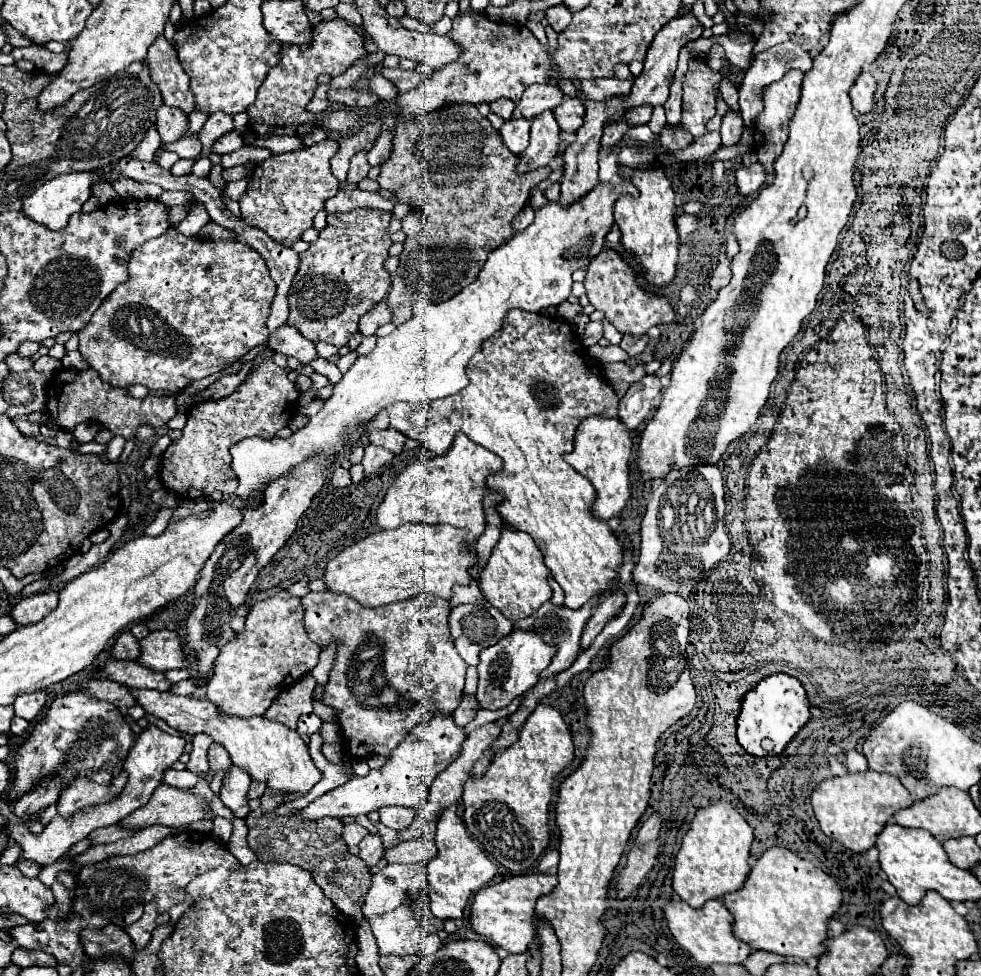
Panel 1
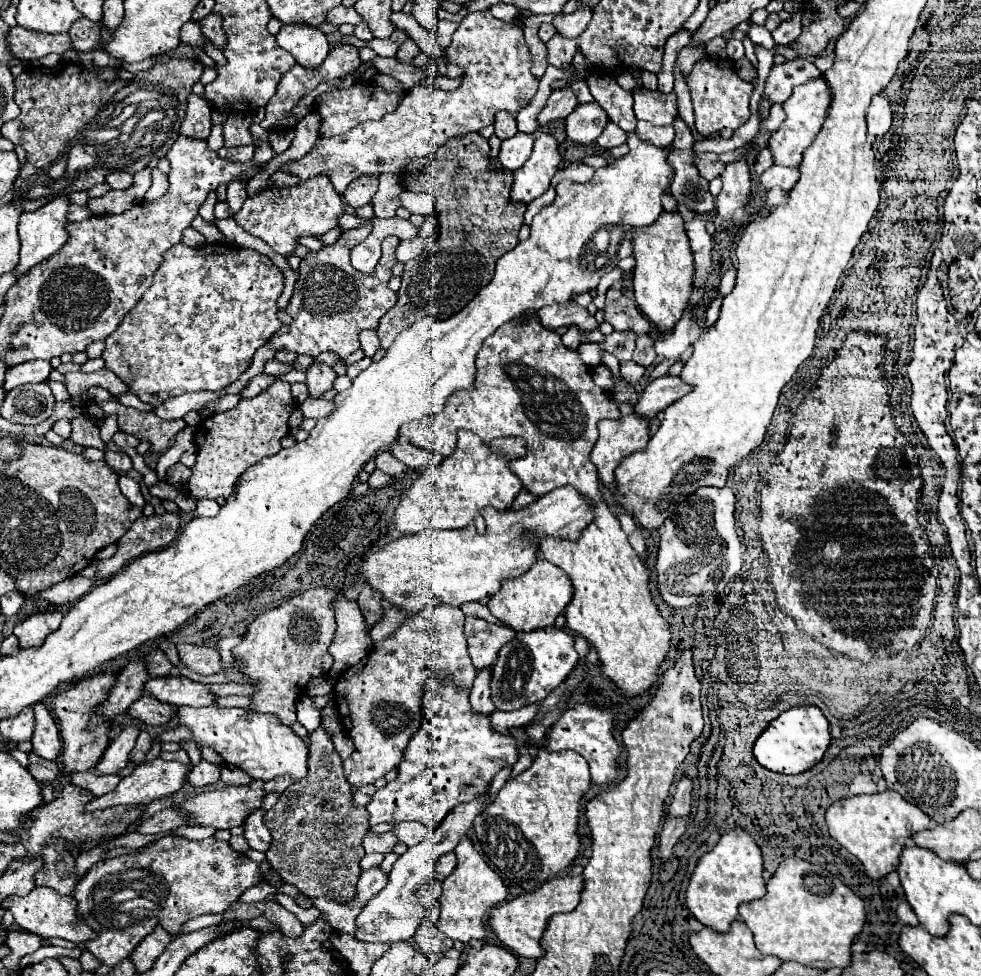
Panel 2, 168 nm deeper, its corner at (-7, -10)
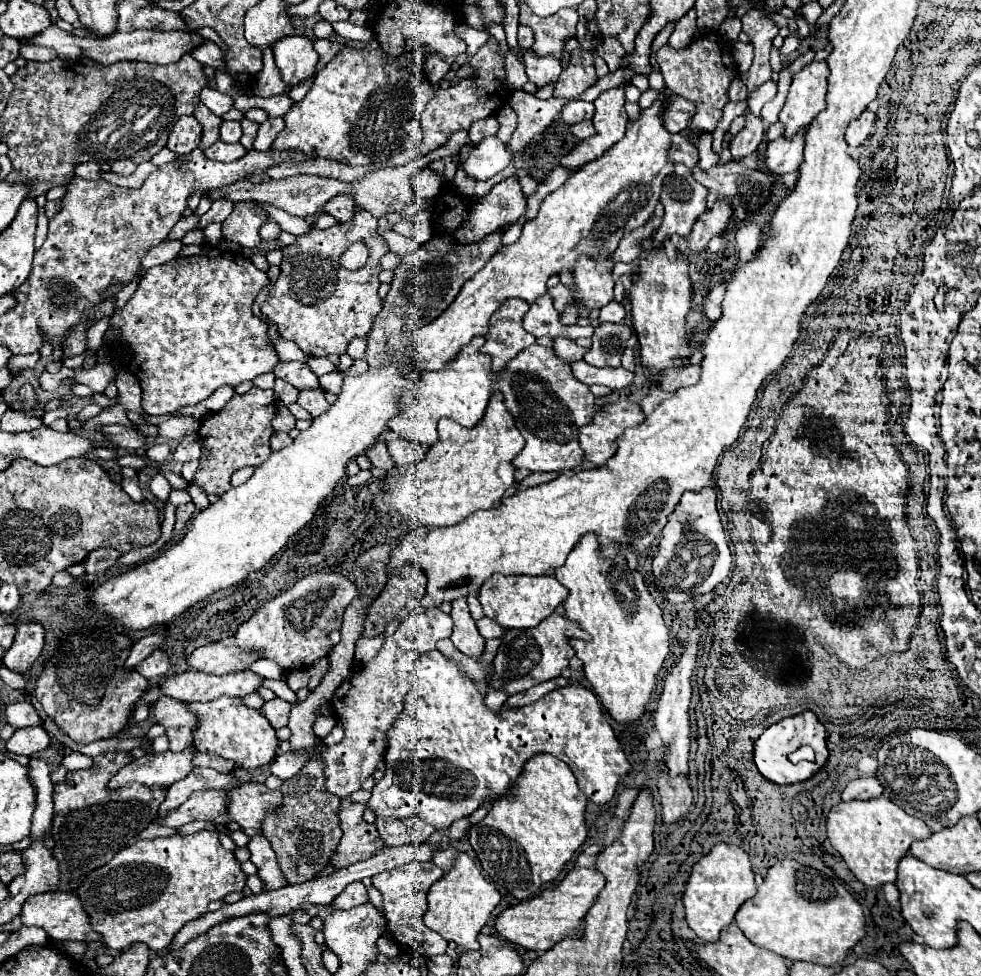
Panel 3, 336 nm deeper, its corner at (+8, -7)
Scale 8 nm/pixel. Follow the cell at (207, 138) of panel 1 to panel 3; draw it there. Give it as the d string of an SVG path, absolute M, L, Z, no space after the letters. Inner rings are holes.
M223 121L221 123L221 141L223 143L237 143L241 139L241 125L239 121Z

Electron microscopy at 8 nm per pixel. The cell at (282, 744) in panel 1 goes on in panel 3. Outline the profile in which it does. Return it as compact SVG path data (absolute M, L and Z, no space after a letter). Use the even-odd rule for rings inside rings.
M219 697L209 703L189 703L189 711L197 717L197 725L193 729L193 741L197 751L215 753L223 759L235 761L243 769L259 769L269 765L279 753L279 739L271 723L257 709L249 709L241 703L241 699Z

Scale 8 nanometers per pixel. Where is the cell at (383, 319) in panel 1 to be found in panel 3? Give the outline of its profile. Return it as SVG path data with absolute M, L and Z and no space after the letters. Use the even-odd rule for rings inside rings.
M355 337L355 339L351 339L351 343L349 343L349 347L347 347L347 355L351 355L353 359L363 359L363 355L365 355L365 339L361 339L361 337Z

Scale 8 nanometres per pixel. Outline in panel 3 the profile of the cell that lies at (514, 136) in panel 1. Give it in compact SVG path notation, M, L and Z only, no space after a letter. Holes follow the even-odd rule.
M485 137L465 161L465 171L473 179L491 179L511 163L509 147L499 137Z

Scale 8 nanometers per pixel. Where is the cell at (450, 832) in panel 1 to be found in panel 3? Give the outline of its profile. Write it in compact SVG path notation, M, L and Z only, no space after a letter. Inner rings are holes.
M457 853L453 859L453 867L431 885L427 895L427 913L425 913L425 925L439 933L443 939L463 947L463 949L477 949L479 941L477 935L483 929L483 925L489 921L493 909L499 905L499 891L493 883L485 881L477 865L467 853Z

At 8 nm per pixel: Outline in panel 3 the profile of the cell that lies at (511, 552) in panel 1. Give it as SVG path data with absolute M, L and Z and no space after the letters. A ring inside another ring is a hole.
M491 575L479 589L479 603L485 617L497 621L503 629L529 629L549 617L567 593L569 589L551 575Z

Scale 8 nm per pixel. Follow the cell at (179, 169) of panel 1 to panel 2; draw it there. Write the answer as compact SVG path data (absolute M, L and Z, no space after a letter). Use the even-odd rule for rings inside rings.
M236 146L236 148L222 148L218 150L218 154L224 158L224 160L230 160L230 162L248 162L252 160L254 156L254 146Z

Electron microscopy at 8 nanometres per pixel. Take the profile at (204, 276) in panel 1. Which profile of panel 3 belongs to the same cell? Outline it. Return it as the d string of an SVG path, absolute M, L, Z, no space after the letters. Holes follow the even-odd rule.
M209 243L183 245L175 259L145 271L145 277L141 277L137 291L125 307L113 313L109 329L119 331L113 357L123 369L129 369L139 379L143 389L143 409L147 413L173 413L207 399L223 385L239 385L241 381L253 381L259 373L273 371L279 357L269 345L267 323L255 317L251 309L255 295L267 283L267 273L259 271L249 257L219 251L217 247L209 247Z

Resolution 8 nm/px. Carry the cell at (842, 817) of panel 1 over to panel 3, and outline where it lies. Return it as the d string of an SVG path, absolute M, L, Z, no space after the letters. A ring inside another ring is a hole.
M885 795L867 801L841 801L827 813L827 837L831 845L845 859L853 875L867 887L895 883L897 861L909 851L913 841L925 839L929 835L931 829L925 825L925 821L907 815Z

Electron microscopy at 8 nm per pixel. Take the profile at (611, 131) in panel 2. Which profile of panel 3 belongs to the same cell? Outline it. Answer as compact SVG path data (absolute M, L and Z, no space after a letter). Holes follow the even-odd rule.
M581 121L581 125L573 125L571 127L571 131L573 131L573 135L577 135L579 139L589 139L589 137L593 137L597 131L595 131L595 125L591 123L591 121Z

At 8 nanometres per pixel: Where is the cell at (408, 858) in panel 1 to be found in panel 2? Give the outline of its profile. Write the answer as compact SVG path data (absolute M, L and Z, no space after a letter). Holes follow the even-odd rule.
M448 852L448 854L440 856L438 862L436 862L436 872L438 872L440 876L444 876L444 878L446 878L454 868L456 868L456 854L454 854L454 852Z

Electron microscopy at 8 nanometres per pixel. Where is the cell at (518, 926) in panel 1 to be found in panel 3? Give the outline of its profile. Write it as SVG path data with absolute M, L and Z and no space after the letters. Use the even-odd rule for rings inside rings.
M575 867L561 881L547 885L535 897L525 899L501 911L499 917L495 919L495 931L499 933L501 939L513 945L519 945L523 949L547 951L565 935L577 935L581 917L585 917L585 913L589 911L589 905L593 905L597 893L603 887L603 881L605 877L601 877L597 869Z

